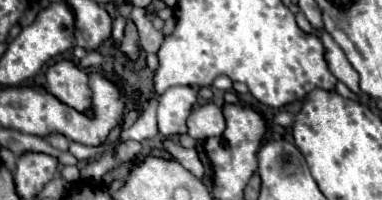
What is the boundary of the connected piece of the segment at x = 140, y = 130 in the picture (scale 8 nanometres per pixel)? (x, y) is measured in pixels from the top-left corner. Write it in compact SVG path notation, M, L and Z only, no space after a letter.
M151 99L147 109L139 115L139 119L127 129L121 133L119 141L125 141L125 139L135 139L135 141L143 141L143 139L151 139L155 137L159 131L157 131L157 121L155 121L155 107L157 107L157 99Z

